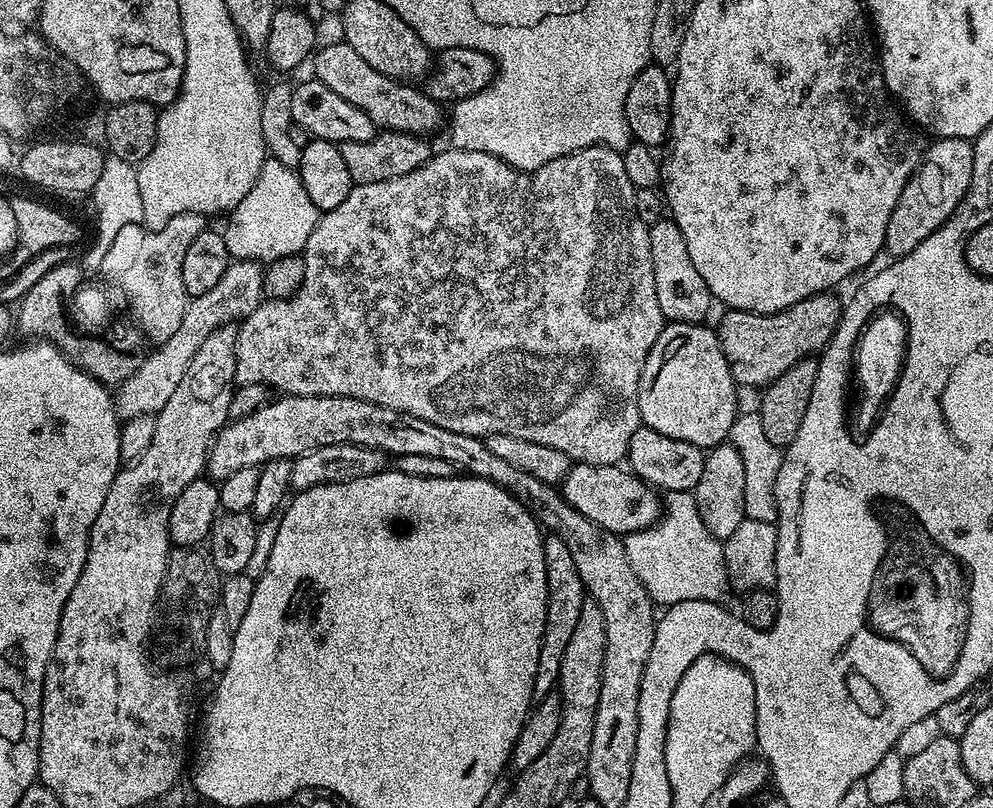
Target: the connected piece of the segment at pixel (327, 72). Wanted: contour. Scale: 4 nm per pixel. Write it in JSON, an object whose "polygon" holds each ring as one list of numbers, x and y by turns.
{"polygon":[[346,43,336,45,326,45,317,47,311,57,311,75,322,86,327,86,329,90,334,90,334,94,346,98,350,106,358,106,370,122,374,122,377,130,386,132,405,132,415,136,427,137,428,132,436,132,440,128,440,123,444,120,444,112,441,101,433,100,427,91,418,89,411,83,403,80,395,80,370,66,370,62,365,62,355,50]]}

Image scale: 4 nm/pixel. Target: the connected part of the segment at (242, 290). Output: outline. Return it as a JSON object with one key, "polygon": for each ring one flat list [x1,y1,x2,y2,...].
{"polygon":[[237,259,229,263,226,274,222,274,222,279,214,287,206,290,206,294,189,299,182,326,178,326,178,330,174,330,174,334,170,334,166,342,153,347,153,352,137,363,134,374,130,374,130,378,126,378,126,382,115,389,116,414,121,421,135,416,155,416,160,412,162,406,166,406,168,399,173,396,178,382,182,382,182,374,186,374,190,358,198,354,198,346,202,346,202,342,206,342,206,338,210,338,214,330,249,316,261,304,263,296,264,268,257,261]]}

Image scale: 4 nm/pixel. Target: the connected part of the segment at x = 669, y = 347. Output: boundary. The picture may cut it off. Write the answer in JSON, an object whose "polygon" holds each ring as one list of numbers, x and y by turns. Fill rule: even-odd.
{"polygon":[[665,323,658,334,658,342,648,351,646,366,642,366,642,378,638,382,638,410,643,427,658,430,666,438,690,442,702,449,715,448,728,440,730,430,738,415,736,391,738,385,730,374,726,354,722,354,719,335,708,329,707,323]]}

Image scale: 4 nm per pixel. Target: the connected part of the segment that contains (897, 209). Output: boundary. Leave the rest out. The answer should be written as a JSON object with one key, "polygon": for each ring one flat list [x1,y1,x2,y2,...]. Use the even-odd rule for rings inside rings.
{"polygon":[[942,136,931,142,933,144,929,148,923,149,916,171,906,182,894,206,894,214,890,214,890,222,886,222,884,248,889,252,889,257,899,258,910,254,914,246,933,236,934,230,938,230,954,214,971,184,974,169,973,141]]}

